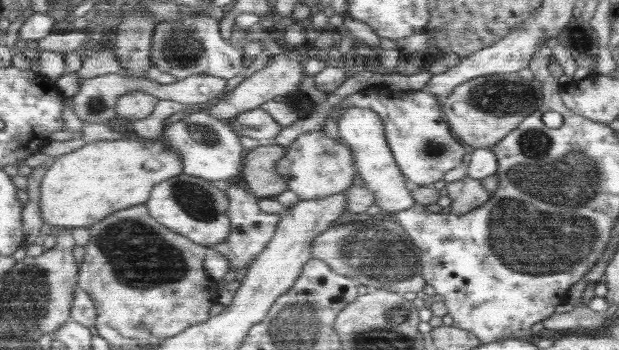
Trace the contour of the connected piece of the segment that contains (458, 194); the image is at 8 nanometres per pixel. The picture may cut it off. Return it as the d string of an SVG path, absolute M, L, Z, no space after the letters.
M470 176L446 183L443 192L451 198L447 211L457 216L471 213L475 208L485 204L492 195L481 185L480 180Z

